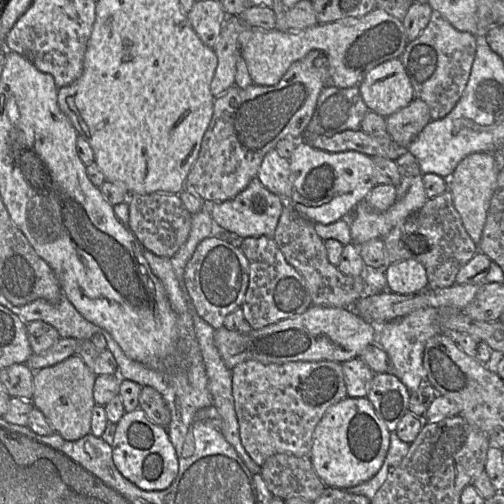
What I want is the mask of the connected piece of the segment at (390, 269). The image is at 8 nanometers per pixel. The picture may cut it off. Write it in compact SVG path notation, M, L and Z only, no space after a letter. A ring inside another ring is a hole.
M414 259L391 263L385 267L387 289L397 294L415 294L428 287L425 267Z

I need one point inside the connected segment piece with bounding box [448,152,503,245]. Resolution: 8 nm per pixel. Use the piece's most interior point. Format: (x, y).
(472, 184)

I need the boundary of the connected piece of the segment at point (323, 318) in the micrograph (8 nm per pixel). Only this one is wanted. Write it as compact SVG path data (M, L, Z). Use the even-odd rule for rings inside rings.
M312 305L304 313L281 320L248 333L227 330L224 326L214 330L214 344L228 369L246 360L262 363L286 363L294 361L335 361L343 363L357 358L377 338L372 322L364 320L351 308Z

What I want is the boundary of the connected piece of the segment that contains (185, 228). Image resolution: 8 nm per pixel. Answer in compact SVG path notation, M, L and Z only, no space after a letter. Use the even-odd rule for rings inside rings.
M129 194L128 228L141 246L155 255L171 258L186 242L191 229L191 214L178 194Z

